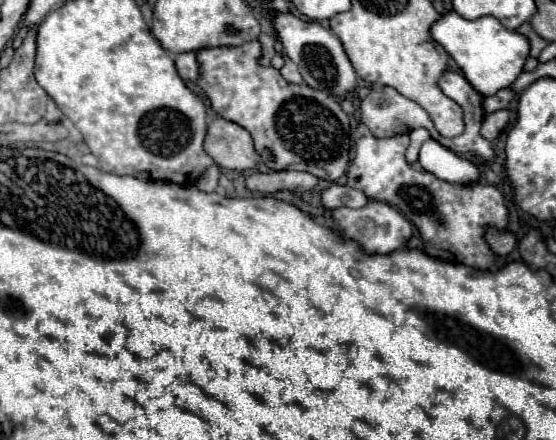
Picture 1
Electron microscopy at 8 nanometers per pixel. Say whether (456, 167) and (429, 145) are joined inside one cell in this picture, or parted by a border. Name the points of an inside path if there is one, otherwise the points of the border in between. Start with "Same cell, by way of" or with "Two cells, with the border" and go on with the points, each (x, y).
Same cell, by way of (443, 159)

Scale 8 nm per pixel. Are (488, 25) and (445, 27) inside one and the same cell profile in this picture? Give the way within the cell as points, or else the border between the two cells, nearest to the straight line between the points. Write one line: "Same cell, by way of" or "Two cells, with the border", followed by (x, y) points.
Same cell, by way of (465, 46), (447, 29)

